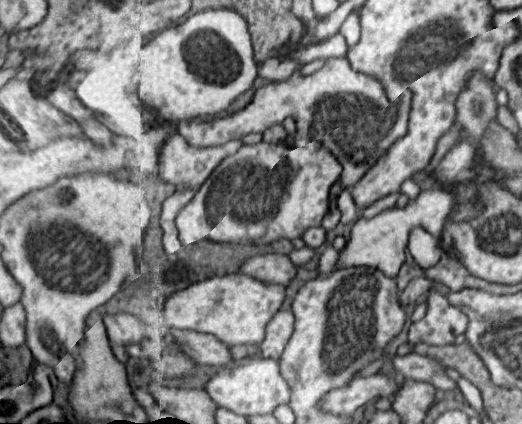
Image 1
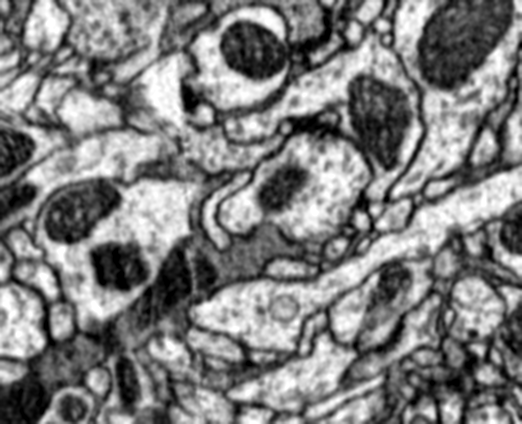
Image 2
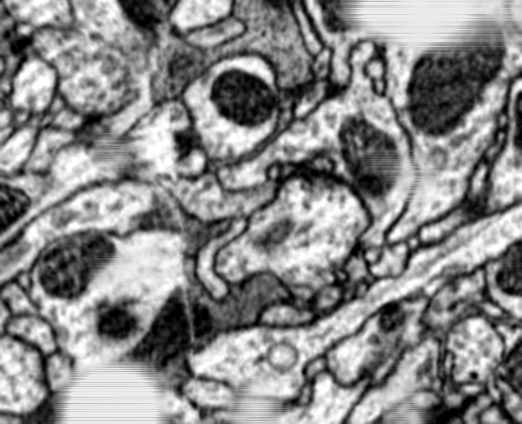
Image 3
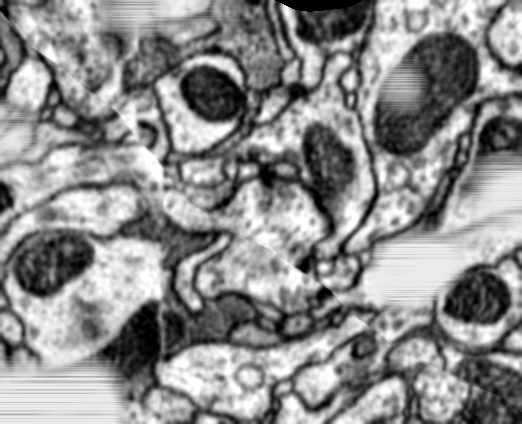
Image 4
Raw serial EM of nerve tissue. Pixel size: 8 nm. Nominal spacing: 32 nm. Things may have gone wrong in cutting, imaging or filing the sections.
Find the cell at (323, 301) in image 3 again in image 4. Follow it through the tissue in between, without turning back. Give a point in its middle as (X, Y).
(294, 326)

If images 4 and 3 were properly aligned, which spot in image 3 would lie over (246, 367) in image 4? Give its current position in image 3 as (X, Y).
(278, 346)

